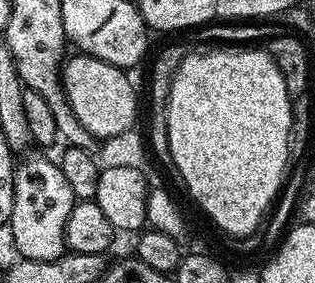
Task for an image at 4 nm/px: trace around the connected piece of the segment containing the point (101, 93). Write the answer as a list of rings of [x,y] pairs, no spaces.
[[[77,53],[74,56],[64,64],[63,82],[75,117],[101,141],[130,130],[137,119],[138,92],[127,81],[124,70],[90,55]]]

